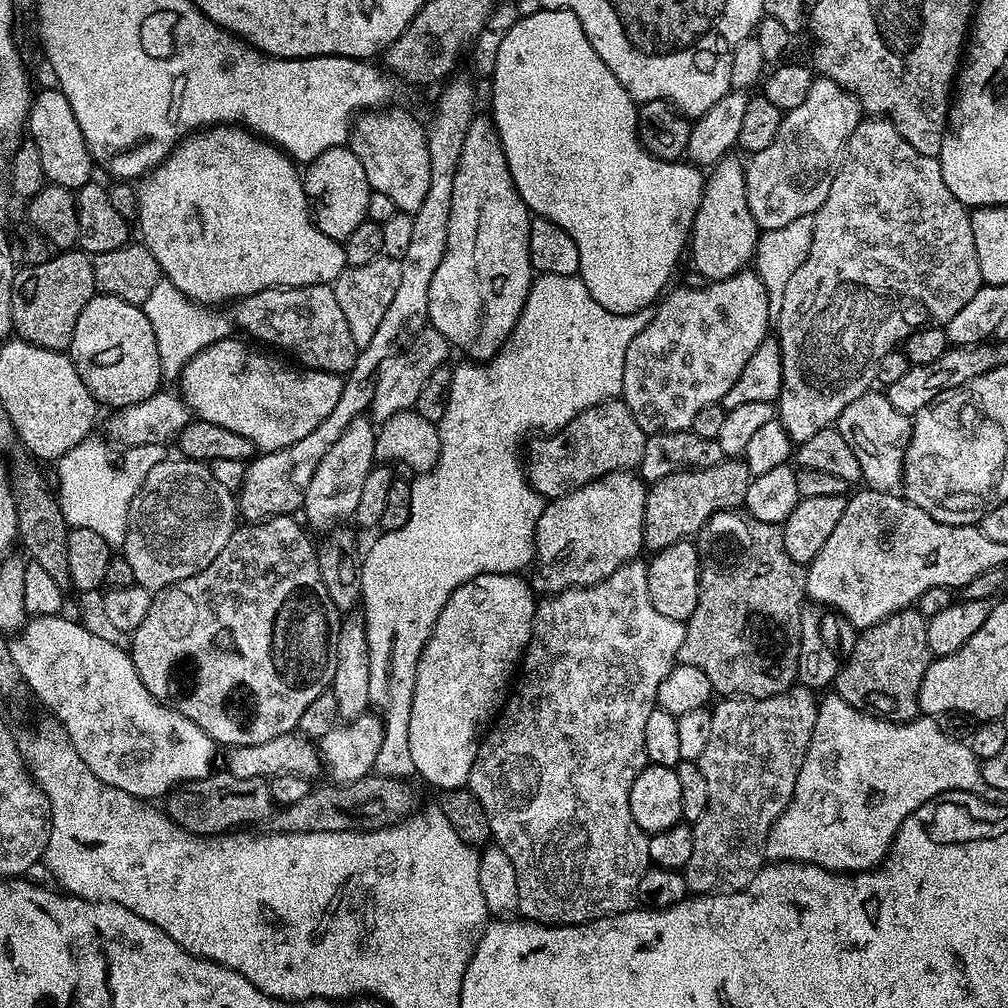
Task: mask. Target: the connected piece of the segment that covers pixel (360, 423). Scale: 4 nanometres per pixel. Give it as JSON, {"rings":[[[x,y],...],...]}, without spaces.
{"rings":[[[358,416],[343,433],[334,445],[330,446],[307,487],[304,501],[301,504],[303,519],[311,528],[331,529],[341,523],[344,518],[351,519],[358,508],[359,499],[362,498],[362,488],[365,486],[366,476],[375,465],[376,455],[376,428],[370,424],[371,419]]]}

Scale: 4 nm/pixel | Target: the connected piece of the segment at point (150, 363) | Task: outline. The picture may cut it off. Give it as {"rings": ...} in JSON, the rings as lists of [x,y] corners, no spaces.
{"rings":[[[97,294],[90,302],[86,302],[82,314],[78,314],[78,326],[74,326],[70,355],[72,365],[78,370],[82,382],[86,382],[90,394],[101,405],[109,404],[109,409],[125,408],[134,402],[146,402],[146,398],[161,391],[158,342],[154,338],[150,318],[146,318],[143,307],[119,300],[117,296]]]}

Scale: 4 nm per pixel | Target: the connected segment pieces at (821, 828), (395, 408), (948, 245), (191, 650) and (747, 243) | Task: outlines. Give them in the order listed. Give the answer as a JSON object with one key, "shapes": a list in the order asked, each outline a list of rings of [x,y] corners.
{"shapes":[[[[829,694],[825,700],[821,699],[816,709],[814,734],[810,738],[810,746],[804,755],[802,770],[798,770],[798,782],[794,786],[792,800],[788,804],[787,810],[776,819],[776,825],[772,827],[770,834],[766,838],[765,857],[772,862],[816,864],[820,868],[825,868],[828,872],[846,872],[849,874],[870,872],[883,865],[884,857],[888,855],[892,848],[892,843],[902,826],[902,822],[910,813],[918,810],[918,806],[930,802],[942,792],[983,793],[986,785],[980,773],[981,761],[976,759],[976,755],[972,753],[971,747],[965,741],[963,744],[962,741],[955,740],[954,737],[940,732],[940,728],[936,724],[939,723],[933,717],[926,715],[921,715],[914,720],[908,720],[905,724],[896,724],[892,720],[881,720],[880,717],[873,716],[871,712],[863,712],[854,706],[850,706],[850,702],[846,702],[841,696]]],[[[426,326],[402,351],[393,358],[386,358],[376,375],[374,398],[370,409],[373,417],[383,422],[395,413],[413,409],[427,379],[434,370],[447,361],[445,359],[448,352],[450,353],[450,345],[445,336],[439,334],[436,328]]],[[[864,118],[860,125],[850,134],[848,151],[840,165],[840,172],[834,178],[834,186],[830,186],[830,194],[826,194],[826,202],[816,211],[814,216],[814,242],[810,242],[810,254],[806,254],[806,262],[794,270],[790,282],[786,282],[786,294],[782,298],[782,314],[778,321],[780,333],[778,339],[782,350],[782,390],[778,401],[778,416],[788,416],[788,408],[804,408],[804,412],[792,412],[792,416],[804,416],[804,424],[808,424],[808,432],[818,434],[818,430],[835,425],[836,419],[863,392],[869,391],[876,380],[876,371],[880,368],[880,359],[899,345],[916,328],[929,324],[941,326],[948,323],[974,294],[982,287],[978,270],[978,254],[974,250],[974,230],[969,209],[954,194],[950,194],[950,186],[946,186],[946,178],[942,178],[942,166],[935,156],[918,154],[902,134],[883,118]]],[[[295,515],[271,516],[263,522],[248,522],[237,527],[236,533],[226,542],[222,554],[206,566],[198,574],[190,578],[182,578],[170,586],[159,589],[152,597],[150,611],[146,618],[142,618],[142,626],[130,636],[130,655],[134,666],[138,670],[138,678],[146,690],[161,704],[167,704],[173,712],[190,718],[212,740],[220,746],[238,744],[264,743],[270,738],[277,738],[297,727],[299,719],[306,711],[306,706],[318,698],[319,695],[329,691],[336,669],[336,647],[340,633],[341,613],[337,612],[334,602],[330,602],[330,594],[322,582],[322,574],[318,574],[317,545],[312,544],[310,537],[304,533],[305,525]]],[[[736,154],[723,156],[707,173],[704,182],[704,197],[698,206],[698,214],[692,223],[690,233],[690,256],[692,264],[705,277],[705,281],[725,280],[745,271],[753,263],[756,243],[761,229],[750,214],[746,202],[745,165]]]]}

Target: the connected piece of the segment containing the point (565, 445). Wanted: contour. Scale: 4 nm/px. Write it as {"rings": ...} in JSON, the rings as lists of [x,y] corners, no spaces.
{"rings":[[[620,398],[582,410],[567,426],[543,438],[527,445],[526,475],[532,489],[545,498],[565,496],[611,472],[639,469],[648,441]]]}

